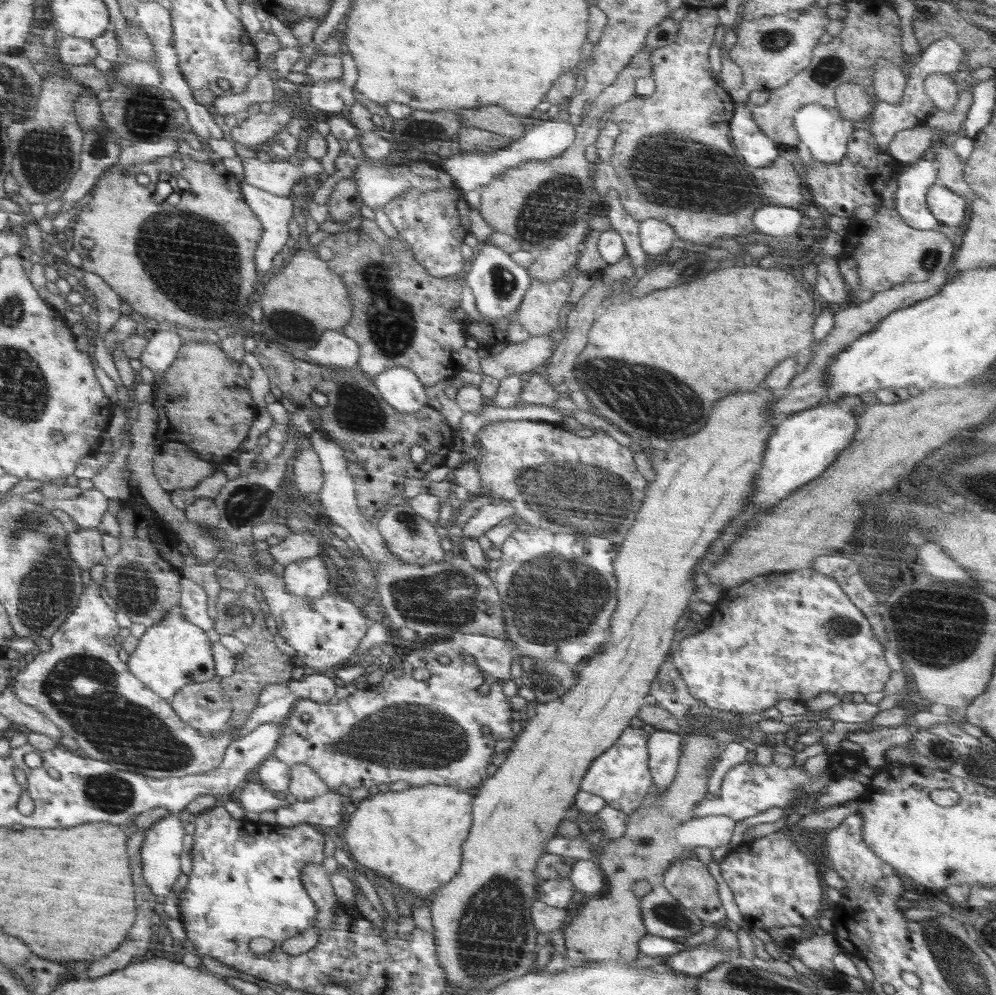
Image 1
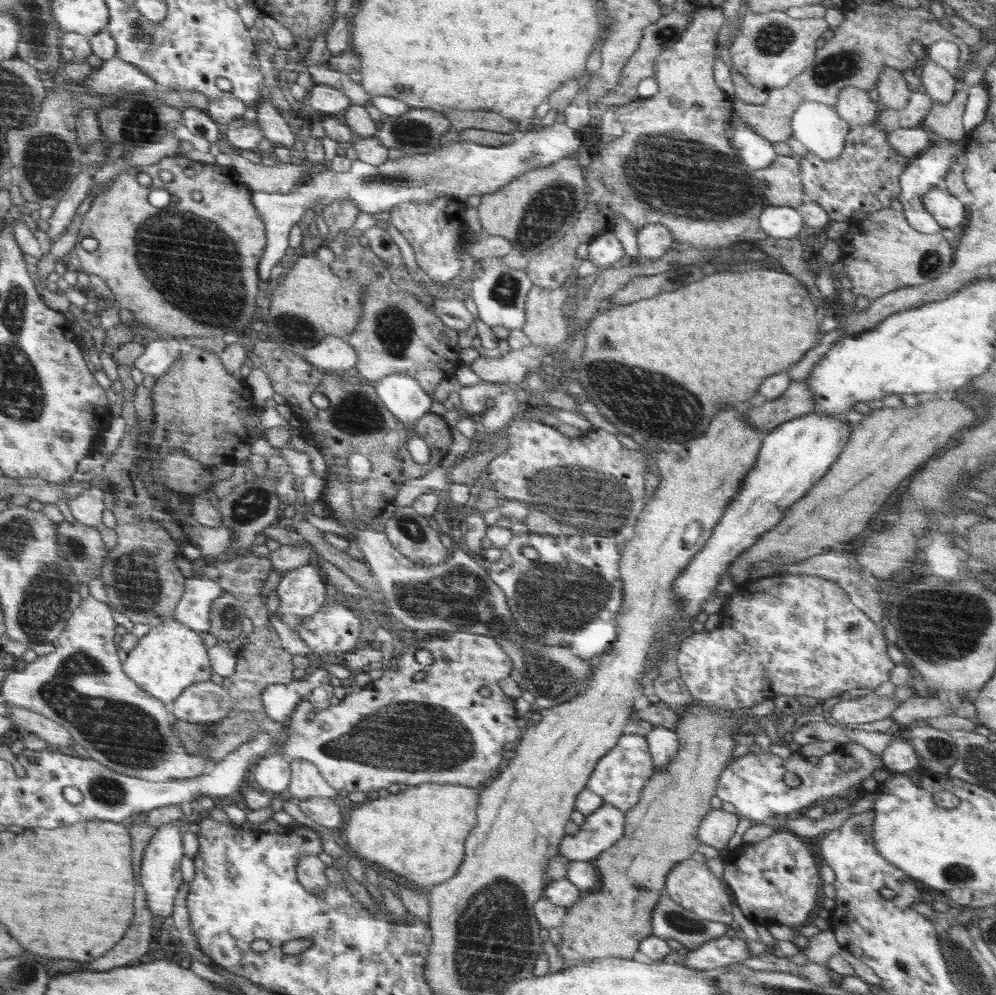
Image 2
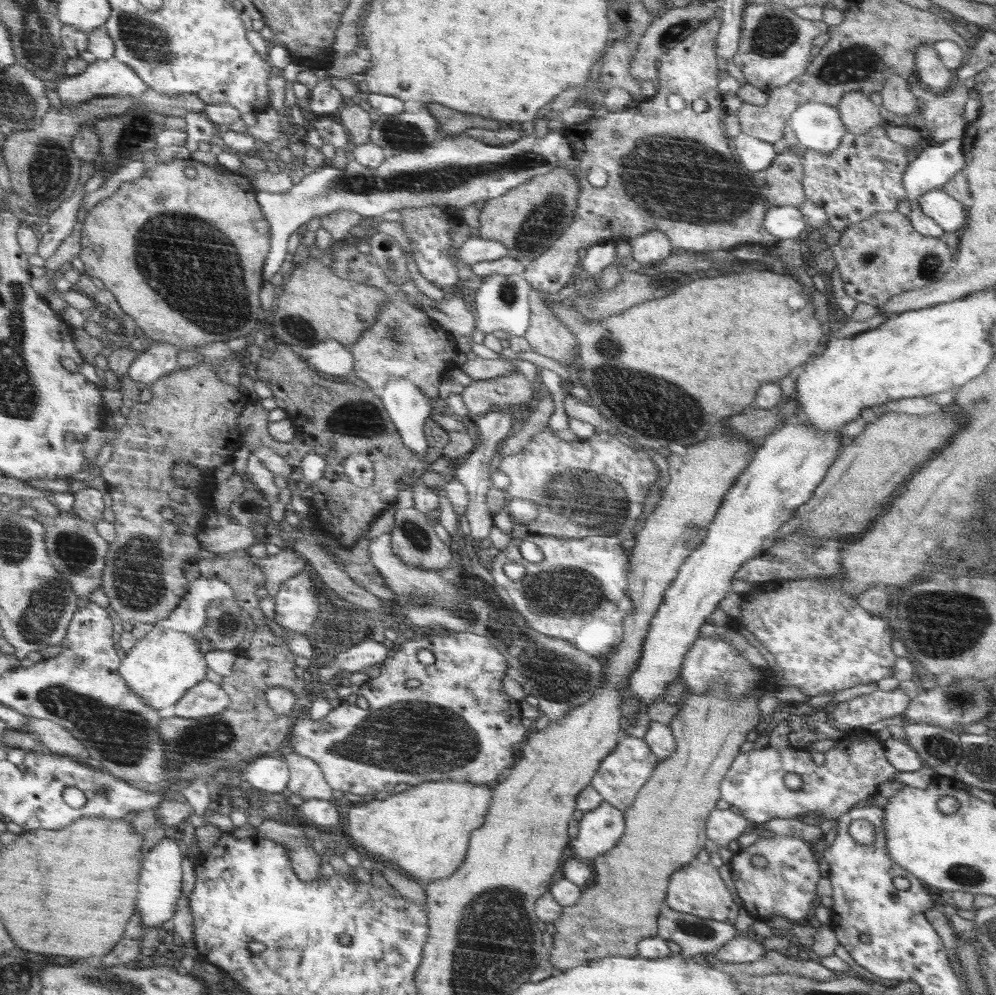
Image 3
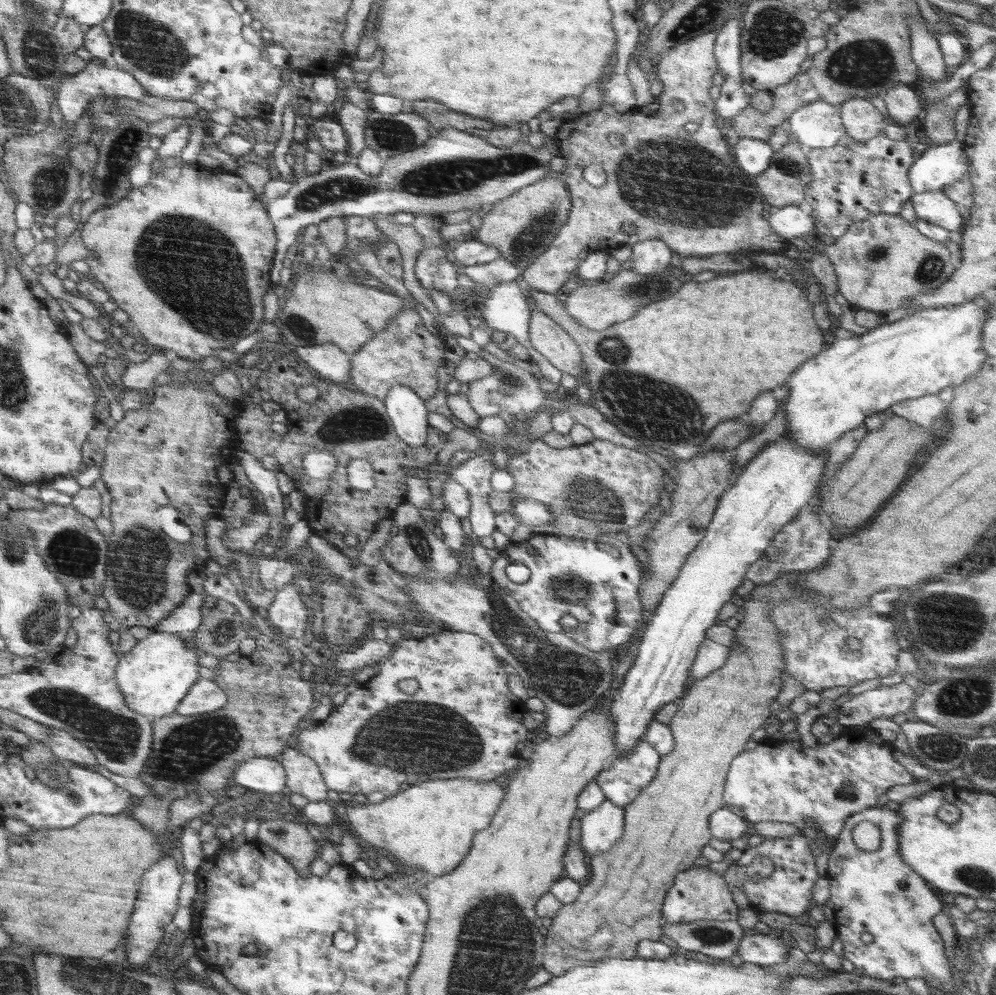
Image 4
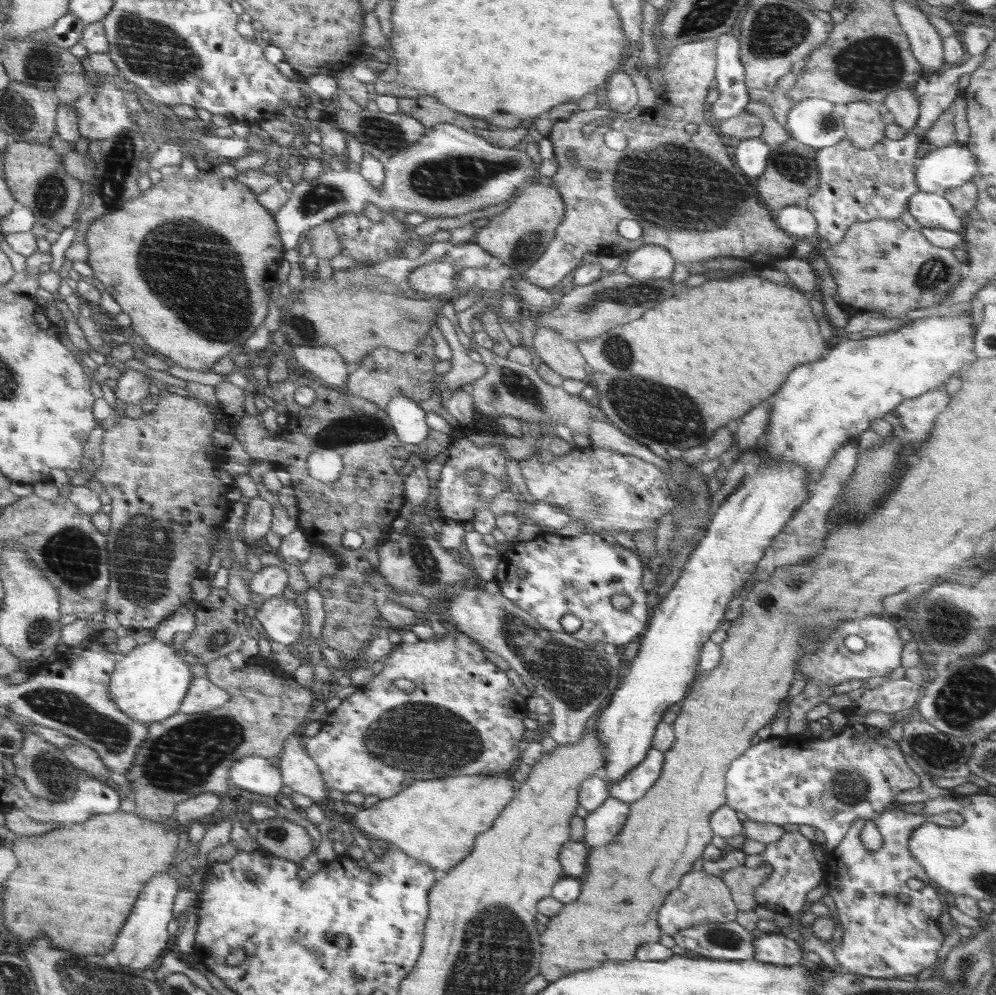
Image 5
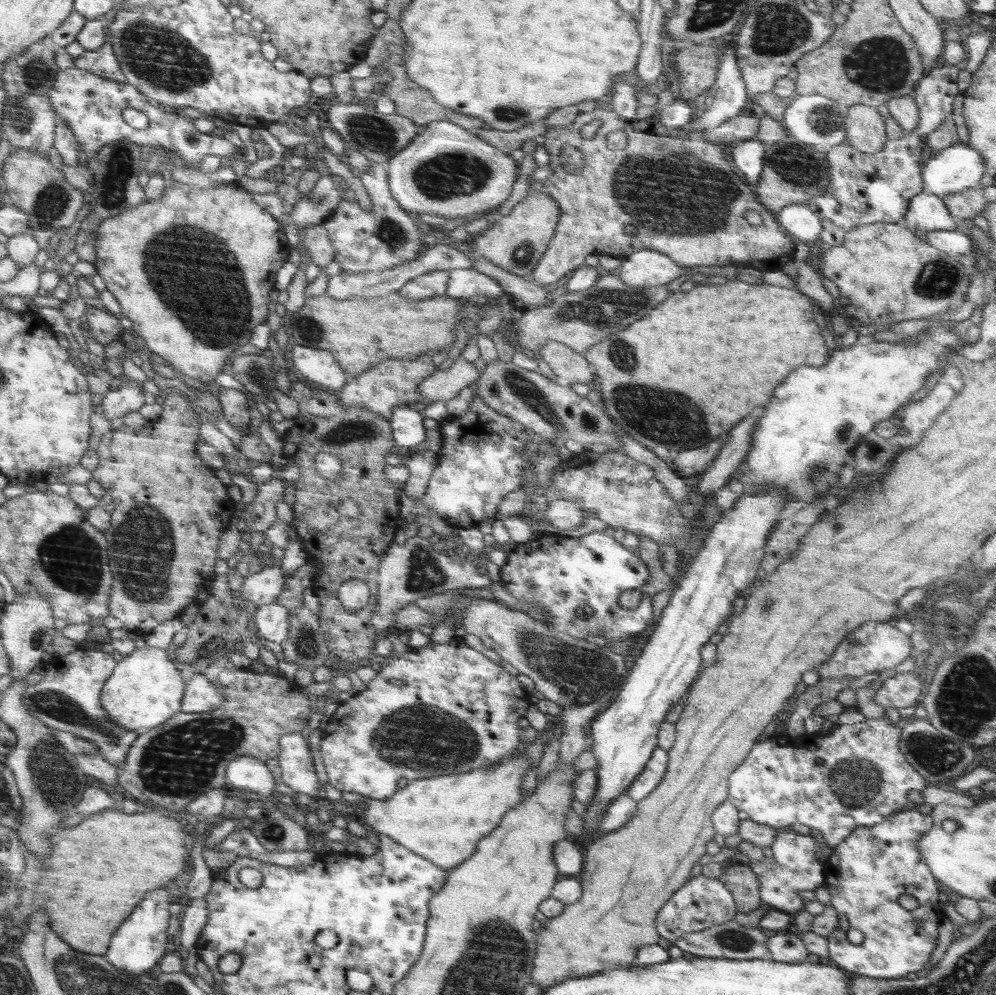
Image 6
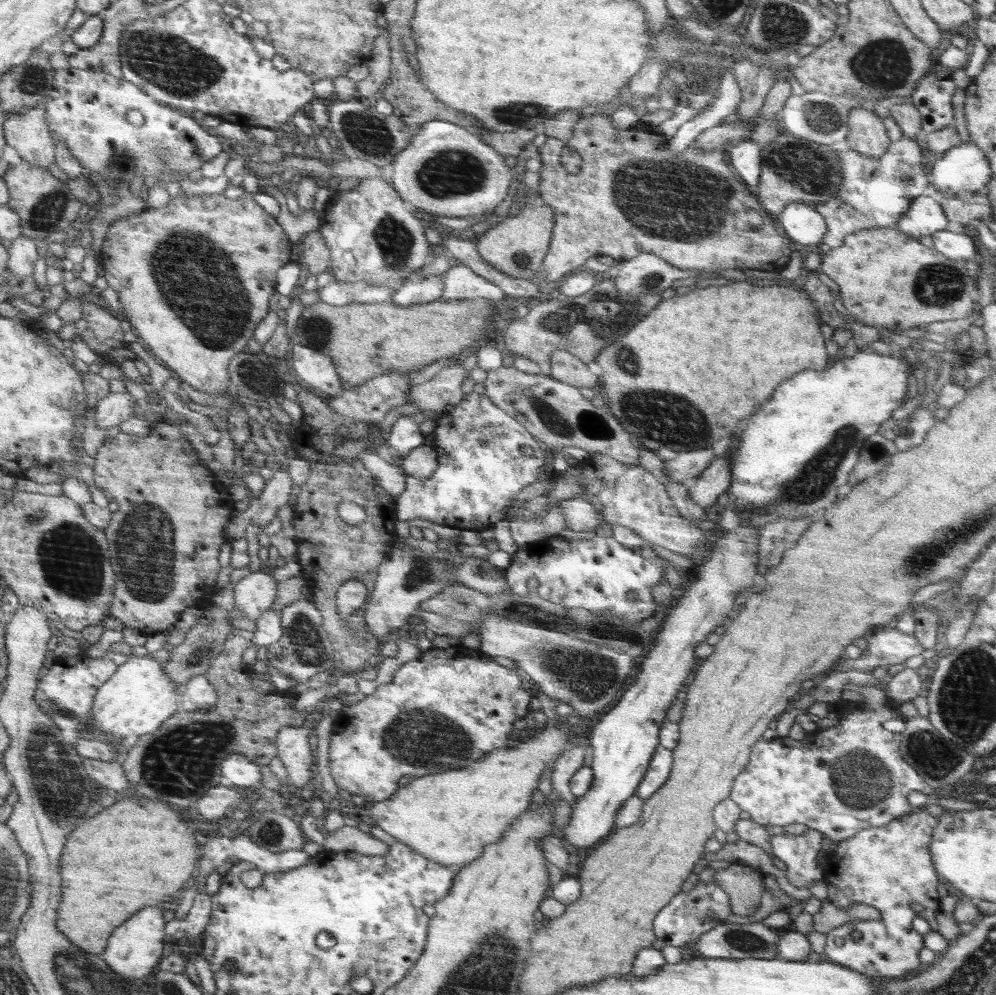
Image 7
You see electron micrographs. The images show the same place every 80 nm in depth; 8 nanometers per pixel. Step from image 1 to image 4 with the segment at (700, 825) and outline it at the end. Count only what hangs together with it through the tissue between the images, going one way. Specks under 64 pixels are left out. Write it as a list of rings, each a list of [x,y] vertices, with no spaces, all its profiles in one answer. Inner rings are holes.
[[[722,807],[709,816],[709,830],[712,838],[732,841],[747,834],[748,821]]]

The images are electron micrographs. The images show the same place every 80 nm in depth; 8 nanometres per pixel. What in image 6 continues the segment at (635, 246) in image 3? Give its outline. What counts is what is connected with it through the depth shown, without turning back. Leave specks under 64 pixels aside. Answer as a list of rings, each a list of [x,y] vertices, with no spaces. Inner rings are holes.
[[[642,249],[623,258],[617,276],[630,288],[665,286],[680,278],[684,267],[664,254],[651,249]]]

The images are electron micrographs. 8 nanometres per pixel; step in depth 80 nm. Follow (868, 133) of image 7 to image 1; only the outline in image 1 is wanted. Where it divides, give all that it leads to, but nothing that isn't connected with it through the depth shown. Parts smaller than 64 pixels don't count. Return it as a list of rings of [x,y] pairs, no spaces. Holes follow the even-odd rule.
[[[845,82],[835,90],[835,107],[846,120],[868,120],[874,107],[874,100],[866,93],[865,87],[854,82]]]

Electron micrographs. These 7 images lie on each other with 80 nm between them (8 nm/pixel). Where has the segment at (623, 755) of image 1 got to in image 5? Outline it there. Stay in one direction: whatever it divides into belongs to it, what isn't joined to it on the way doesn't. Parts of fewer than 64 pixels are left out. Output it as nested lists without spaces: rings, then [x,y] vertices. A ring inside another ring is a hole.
[[[650,749],[645,760],[622,780],[607,783],[609,796],[622,802],[636,803],[654,786],[662,773],[664,754],[657,749]]]

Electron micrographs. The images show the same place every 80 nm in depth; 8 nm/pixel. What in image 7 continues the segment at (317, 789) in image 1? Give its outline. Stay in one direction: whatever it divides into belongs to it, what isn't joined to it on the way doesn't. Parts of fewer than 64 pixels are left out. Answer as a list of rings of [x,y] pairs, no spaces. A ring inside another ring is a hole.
[[[282,728],[277,736],[277,752],[285,771],[288,772],[286,782],[294,784],[296,788],[303,788],[312,776],[311,766],[314,753],[310,748],[308,735],[311,729]]]

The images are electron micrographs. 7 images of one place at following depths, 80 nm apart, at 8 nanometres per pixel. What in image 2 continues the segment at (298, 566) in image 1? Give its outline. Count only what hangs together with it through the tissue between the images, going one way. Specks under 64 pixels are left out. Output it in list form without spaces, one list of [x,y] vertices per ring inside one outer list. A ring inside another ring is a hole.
[[[313,561],[289,570],[282,576],[275,590],[280,601],[275,614],[290,627],[299,626],[305,622],[305,618],[311,618],[317,614],[323,607],[324,598],[328,598],[326,584],[322,582],[322,576],[320,576],[320,568]]]

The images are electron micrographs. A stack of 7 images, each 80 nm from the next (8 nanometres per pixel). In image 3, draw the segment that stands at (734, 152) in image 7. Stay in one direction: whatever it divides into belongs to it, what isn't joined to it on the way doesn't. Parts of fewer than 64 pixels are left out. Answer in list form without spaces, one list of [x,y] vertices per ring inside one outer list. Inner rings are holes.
[[[742,133],[734,138],[732,146],[736,148],[734,152],[740,162],[752,172],[760,172],[760,170],[768,168],[777,155],[773,149],[773,143]]]

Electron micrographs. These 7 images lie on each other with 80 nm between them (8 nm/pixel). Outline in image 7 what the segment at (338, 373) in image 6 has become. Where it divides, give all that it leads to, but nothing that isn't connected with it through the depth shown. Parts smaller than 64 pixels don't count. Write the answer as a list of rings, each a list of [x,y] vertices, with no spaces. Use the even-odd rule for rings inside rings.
[[[292,345],[292,360],[299,384],[315,392],[322,392],[330,398],[340,396],[343,391],[342,380],[338,376],[330,357],[302,346]]]

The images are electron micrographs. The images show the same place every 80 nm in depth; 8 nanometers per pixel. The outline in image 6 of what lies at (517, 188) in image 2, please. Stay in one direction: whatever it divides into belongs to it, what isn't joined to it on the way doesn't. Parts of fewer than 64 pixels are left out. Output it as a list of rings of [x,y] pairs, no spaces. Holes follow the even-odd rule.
[[[528,189],[526,197],[514,206],[508,216],[492,219],[488,230],[473,236],[472,246],[496,266],[511,274],[529,278],[546,253],[561,214],[558,203],[547,192]]]

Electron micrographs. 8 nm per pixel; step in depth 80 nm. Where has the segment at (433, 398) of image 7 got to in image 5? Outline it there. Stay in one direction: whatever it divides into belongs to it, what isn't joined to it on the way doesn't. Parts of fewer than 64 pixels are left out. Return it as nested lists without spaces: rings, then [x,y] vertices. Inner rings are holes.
[[[442,313],[437,314],[436,322],[452,351],[452,368],[449,372],[437,376],[433,388],[445,390],[458,387],[460,390],[464,384],[471,384],[481,377],[486,372],[486,367],[484,363],[469,358],[468,351],[460,343],[455,328],[447,317]]]

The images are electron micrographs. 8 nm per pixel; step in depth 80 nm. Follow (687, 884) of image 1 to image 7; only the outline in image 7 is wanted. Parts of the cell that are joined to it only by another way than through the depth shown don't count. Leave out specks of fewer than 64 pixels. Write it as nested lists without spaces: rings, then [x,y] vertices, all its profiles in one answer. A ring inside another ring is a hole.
[[[714,882],[711,883],[698,883],[696,887],[689,892],[681,891],[672,900],[667,903],[664,908],[658,911],[658,914],[653,920],[653,931],[658,940],[664,940],[667,945],[686,947],[691,942],[699,940],[700,936],[705,932],[712,930],[715,926],[726,920],[727,916],[731,913],[729,898]]]

